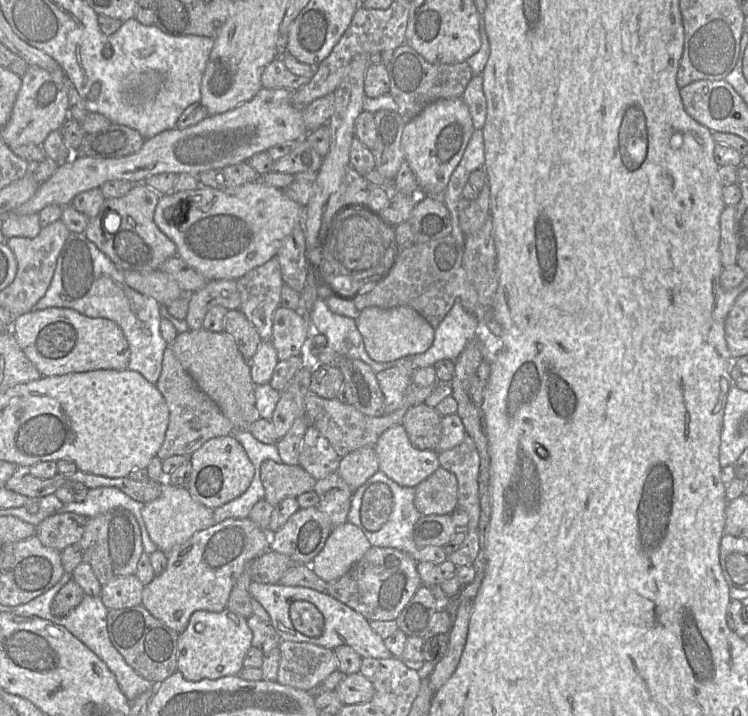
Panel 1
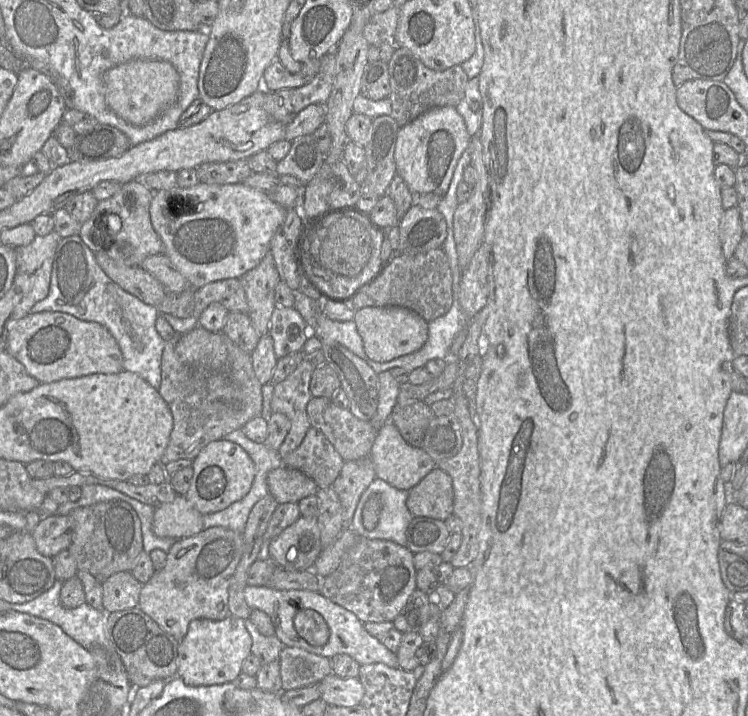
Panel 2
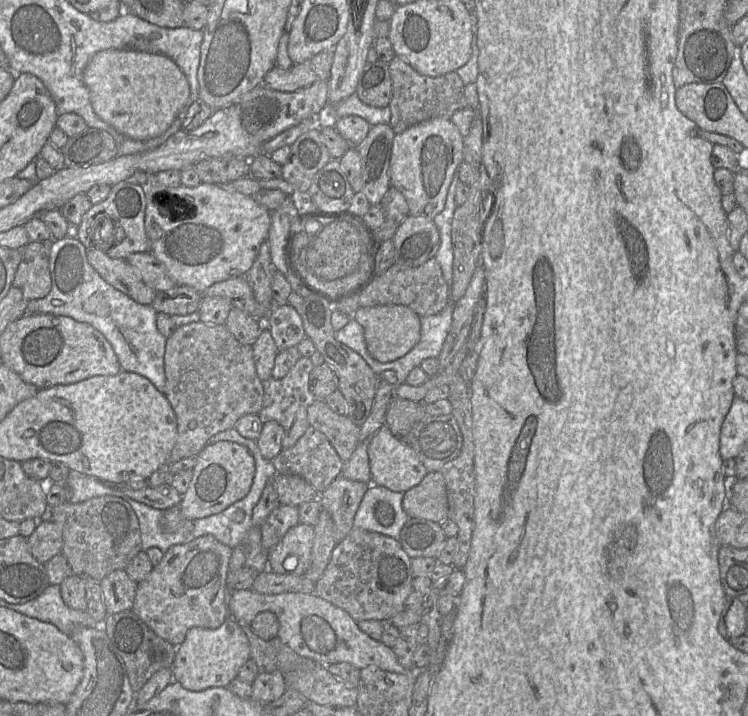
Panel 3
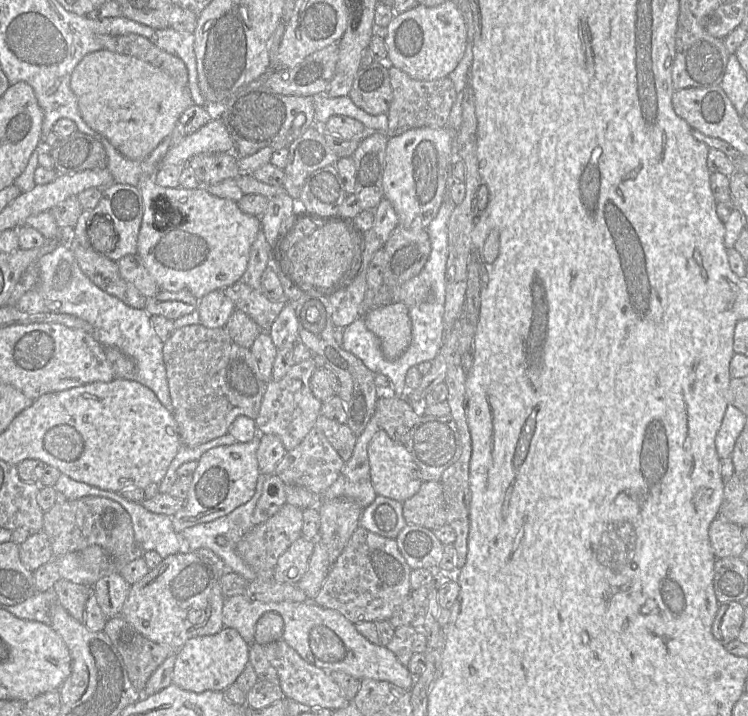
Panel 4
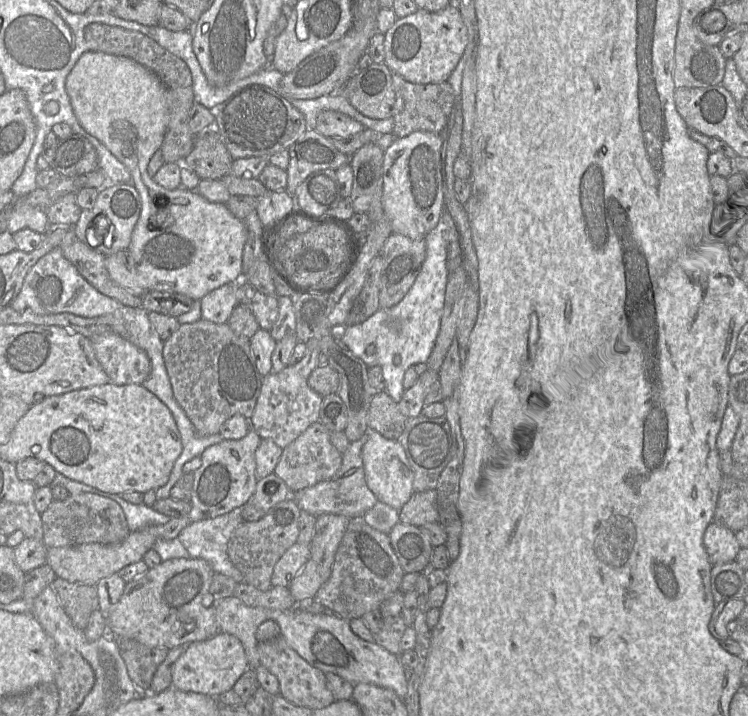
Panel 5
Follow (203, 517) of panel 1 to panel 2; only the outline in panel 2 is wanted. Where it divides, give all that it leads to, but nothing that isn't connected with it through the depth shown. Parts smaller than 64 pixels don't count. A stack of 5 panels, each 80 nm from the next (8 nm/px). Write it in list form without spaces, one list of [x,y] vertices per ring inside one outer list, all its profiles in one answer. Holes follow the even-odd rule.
[[[183,495],[155,507],[152,531],[160,538],[177,540],[194,536],[204,530],[203,515]]]

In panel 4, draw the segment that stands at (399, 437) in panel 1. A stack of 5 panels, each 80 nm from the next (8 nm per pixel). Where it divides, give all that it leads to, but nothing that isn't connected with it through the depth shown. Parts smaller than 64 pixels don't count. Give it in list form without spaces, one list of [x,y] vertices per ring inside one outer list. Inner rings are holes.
[[[380,429],[368,445],[370,476],[377,495],[403,503],[417,493],[422,484],[421,473],[406,447],[392,440]]]

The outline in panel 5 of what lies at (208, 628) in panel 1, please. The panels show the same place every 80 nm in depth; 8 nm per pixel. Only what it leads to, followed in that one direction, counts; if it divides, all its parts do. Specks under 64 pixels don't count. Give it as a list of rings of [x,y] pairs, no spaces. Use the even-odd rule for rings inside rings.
[[[218,632],[215,636],[188,644],[173,664],[172,686],[184,692],[218,697],[231,690],[240,676],[248,669],[248,661],[240,640],[234,635]]]

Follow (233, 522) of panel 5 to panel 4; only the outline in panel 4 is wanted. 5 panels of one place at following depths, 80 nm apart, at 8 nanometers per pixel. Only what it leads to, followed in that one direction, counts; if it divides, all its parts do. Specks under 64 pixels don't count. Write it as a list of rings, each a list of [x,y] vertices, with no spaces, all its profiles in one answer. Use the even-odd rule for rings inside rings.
[[[262,474],[259,475],[255,493],[247,503],[237,507],[226,516],[219,517],[210,522],[200,523],[188,527],[181,532],[182,536],[187,540],[191,551],[195,551],[200,548],[210,549],[224,562],[226,566],[226,573],[235,572],[248,581],[252,581],[257,577],[255,572],[246,565],[237,554],[236,545],[241,537],[254,526],[252,522],[252,515],[256,507],[256,503],[262,494],[263,484],[266,477],[267,476]]]

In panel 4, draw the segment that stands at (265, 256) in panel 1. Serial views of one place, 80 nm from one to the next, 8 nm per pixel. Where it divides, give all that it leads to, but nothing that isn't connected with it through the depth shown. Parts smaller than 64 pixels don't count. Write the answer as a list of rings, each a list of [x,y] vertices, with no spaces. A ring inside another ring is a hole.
[[[143,173],[138,189],[143,199],[143,217],[137,238],[137,254],[159,291],[188,292],[199,300],[242,279],[250,248],[261,230],[260,217],[242,212],[235,201],[216,197],[203,186],[194,189],[162,187],[154,181],[154,176]],[[154,202],[158,210],[149,210],[149,205]]]

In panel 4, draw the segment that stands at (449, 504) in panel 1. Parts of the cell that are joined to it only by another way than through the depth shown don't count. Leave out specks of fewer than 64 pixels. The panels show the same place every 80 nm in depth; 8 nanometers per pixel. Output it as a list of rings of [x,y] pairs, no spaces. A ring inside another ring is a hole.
[[[440,480],[422,482],[417,493],[402,505],[407,524],[416,524],[431,530],[446,524],[445,499]]]

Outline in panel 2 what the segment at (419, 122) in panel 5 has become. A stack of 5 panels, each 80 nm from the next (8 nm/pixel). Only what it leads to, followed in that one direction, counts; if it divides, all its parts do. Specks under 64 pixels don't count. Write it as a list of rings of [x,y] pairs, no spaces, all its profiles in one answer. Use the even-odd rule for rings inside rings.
[[[397,47],[388,62],[391,91],[389,100],[392,105],[391,117],[399,127],[412,122],[425,112],[439,107],[456,107],[464,97],[469,80],[461,65],[442,71],[426,67],[409,49]]]

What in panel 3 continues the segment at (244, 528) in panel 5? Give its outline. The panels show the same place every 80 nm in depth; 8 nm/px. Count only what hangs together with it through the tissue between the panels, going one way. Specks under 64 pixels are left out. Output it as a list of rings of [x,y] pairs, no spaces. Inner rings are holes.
[[[280,504],[260,527],[262,547],[269,552],[298,523],[298,507]]]

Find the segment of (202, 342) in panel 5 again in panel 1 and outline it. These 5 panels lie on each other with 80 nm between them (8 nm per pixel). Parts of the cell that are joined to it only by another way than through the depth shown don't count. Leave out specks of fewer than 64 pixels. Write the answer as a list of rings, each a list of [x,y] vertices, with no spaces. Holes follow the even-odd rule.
[[[171,344],[164,351],[161,374],[156,387],[169,408],[169,423],[164,441],[157,453],[161,461],[174,455],[190,457],[209,439],[233,433],[234,427],[231,421],[222,413],[219,406],[197,386],[176,358]]]

